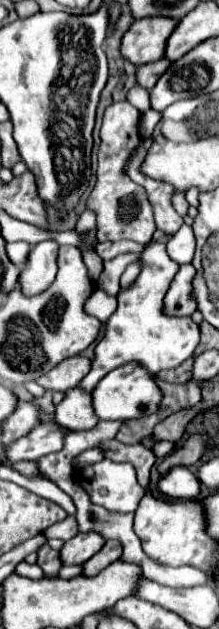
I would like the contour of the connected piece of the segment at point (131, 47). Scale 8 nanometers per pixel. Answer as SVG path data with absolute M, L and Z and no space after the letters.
M164 16L134 20L122 38L120 52L134 66L162 60L166 50L166 40L176 28L176 22L178 20Z

